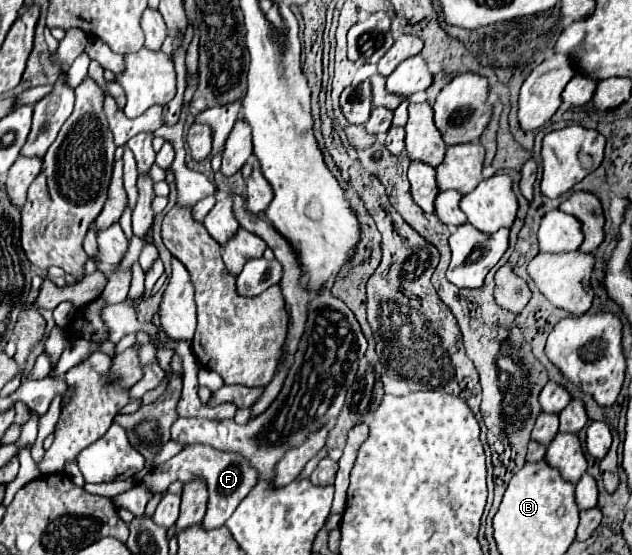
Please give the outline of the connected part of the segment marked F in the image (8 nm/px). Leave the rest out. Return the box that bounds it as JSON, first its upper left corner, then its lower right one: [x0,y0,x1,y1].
[144,447,256,531]

